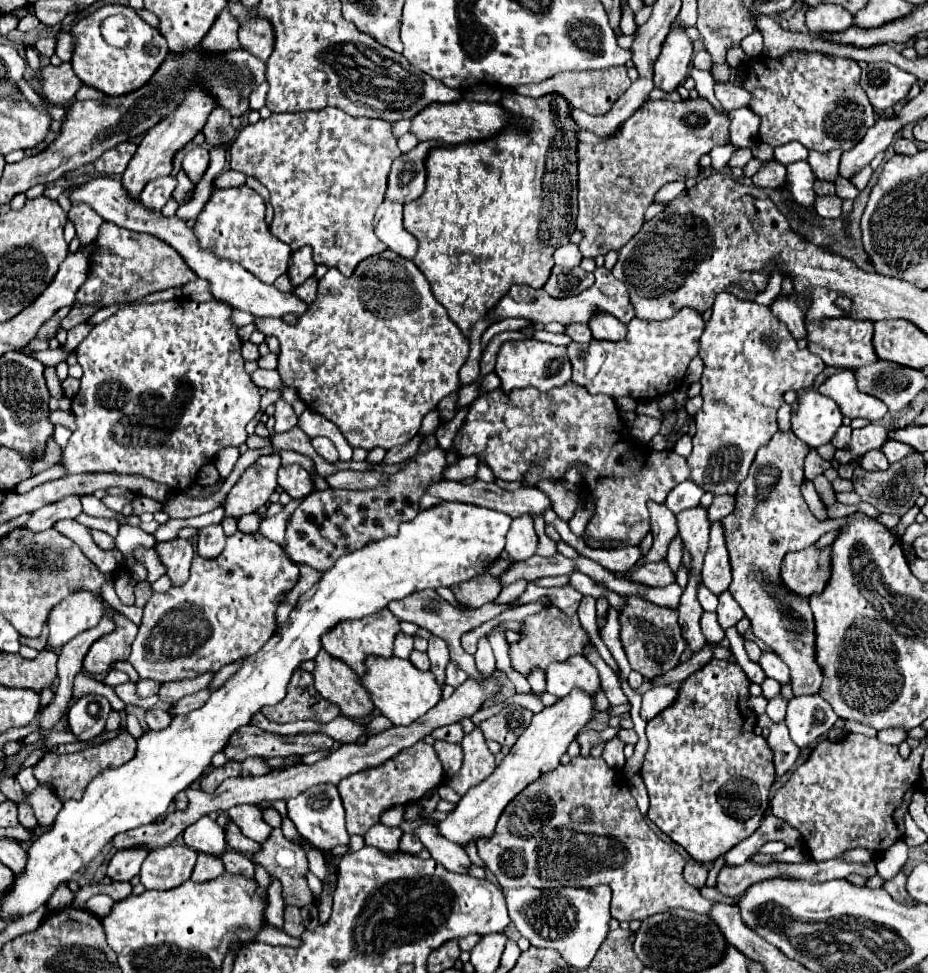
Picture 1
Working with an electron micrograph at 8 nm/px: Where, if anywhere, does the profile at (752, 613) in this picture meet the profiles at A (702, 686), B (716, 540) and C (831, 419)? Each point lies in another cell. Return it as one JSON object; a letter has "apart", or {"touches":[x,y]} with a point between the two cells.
{"A":"apart","B":{"touches":[728,553]},"C":{"touches":[800,439]}}

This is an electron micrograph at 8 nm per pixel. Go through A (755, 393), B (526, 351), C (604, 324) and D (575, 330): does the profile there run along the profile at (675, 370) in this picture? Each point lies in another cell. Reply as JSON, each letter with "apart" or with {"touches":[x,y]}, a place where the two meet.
{"A":{"touches":[700,338]},"B":{"touches":[570,361]},"C":{"touches":[613,340]},"D":{"touches":[582,342]}}

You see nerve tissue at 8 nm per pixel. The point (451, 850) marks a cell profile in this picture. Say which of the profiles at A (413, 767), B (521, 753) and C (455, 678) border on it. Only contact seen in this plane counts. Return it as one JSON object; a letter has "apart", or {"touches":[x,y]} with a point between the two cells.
{"A":"apart","B":{"touches":[448,838]},"C":"apart"}

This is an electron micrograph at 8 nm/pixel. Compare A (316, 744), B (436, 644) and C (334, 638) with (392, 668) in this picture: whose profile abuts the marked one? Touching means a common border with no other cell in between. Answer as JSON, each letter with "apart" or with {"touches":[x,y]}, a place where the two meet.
{"A":"apart","B":{"touches":[435,678]},"C":{"touches":[375,656]}}

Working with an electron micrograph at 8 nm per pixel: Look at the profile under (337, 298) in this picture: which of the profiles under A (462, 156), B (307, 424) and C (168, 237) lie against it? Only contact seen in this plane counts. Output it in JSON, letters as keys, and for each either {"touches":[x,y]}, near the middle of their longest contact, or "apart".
{"A":{"touches":[447,316]},"B":{"touches":[333,424]},"C":{"touches":[267,317]}}

